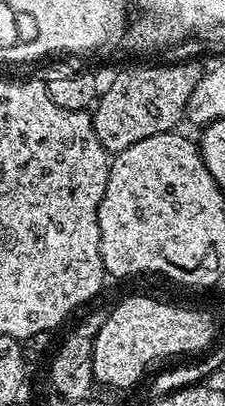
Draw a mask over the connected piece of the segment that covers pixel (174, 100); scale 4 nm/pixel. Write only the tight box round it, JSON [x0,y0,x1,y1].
[92,61,202,153]

